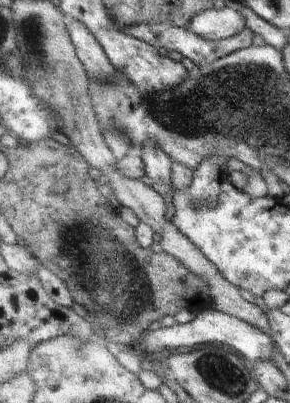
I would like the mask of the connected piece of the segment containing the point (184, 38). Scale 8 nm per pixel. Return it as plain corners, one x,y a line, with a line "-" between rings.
138,23
137,25
131,25
131,27
125,27
122,32
149,44
151,47
163,47
169,52
175,50
187,59
191,59
194,65
211,63
211,61
221,59
221,57
225,57
225,55
229,55
234,51
245,49
253,44
253,37
255,37
253,31
245,26
239,33
223,39
223,41
209,41
209,39
203,39
203,36
199,37
199,35
187,31
187,28
175,27
175,25
169,25
169,23

